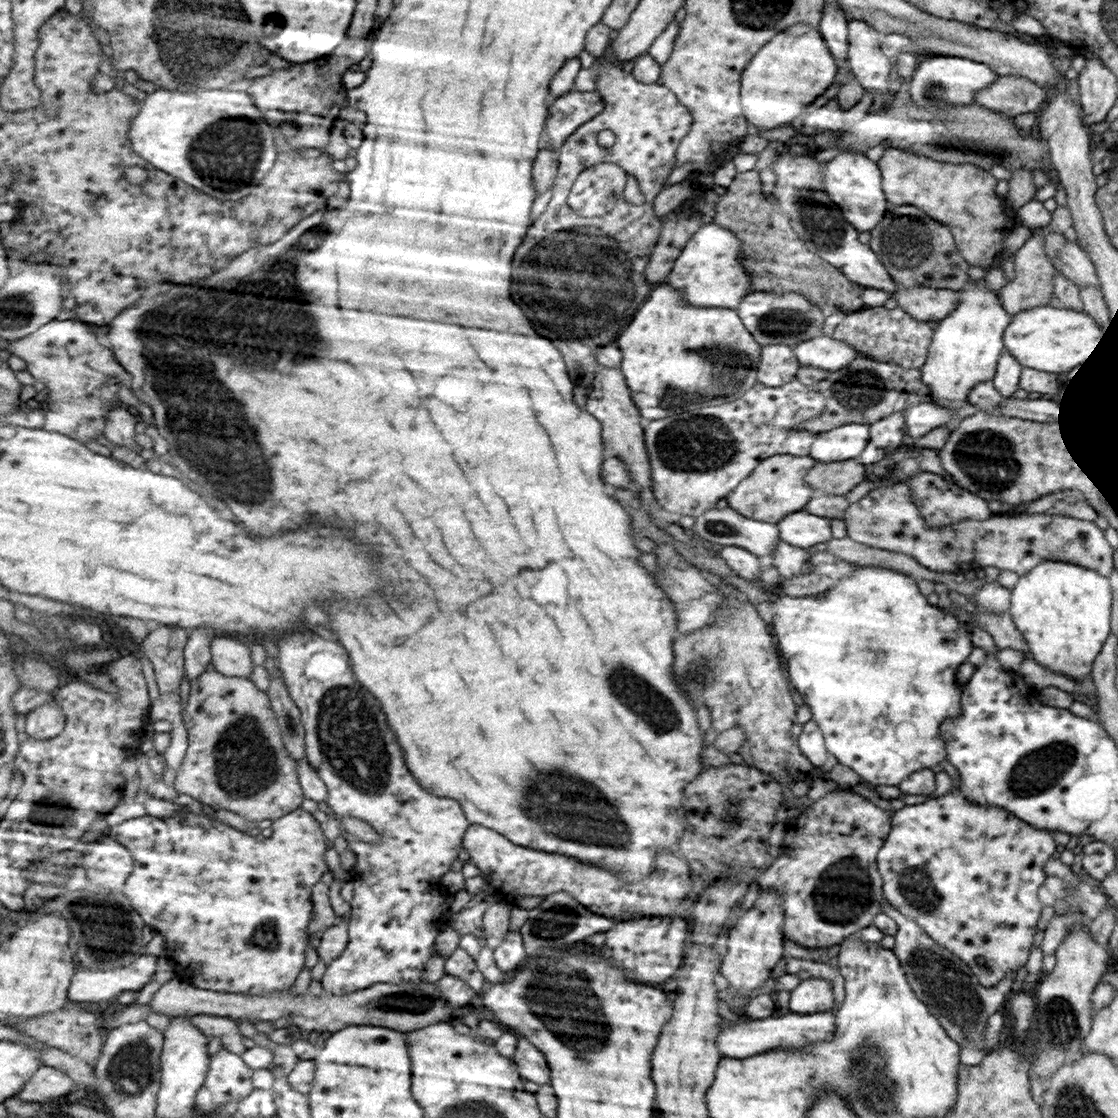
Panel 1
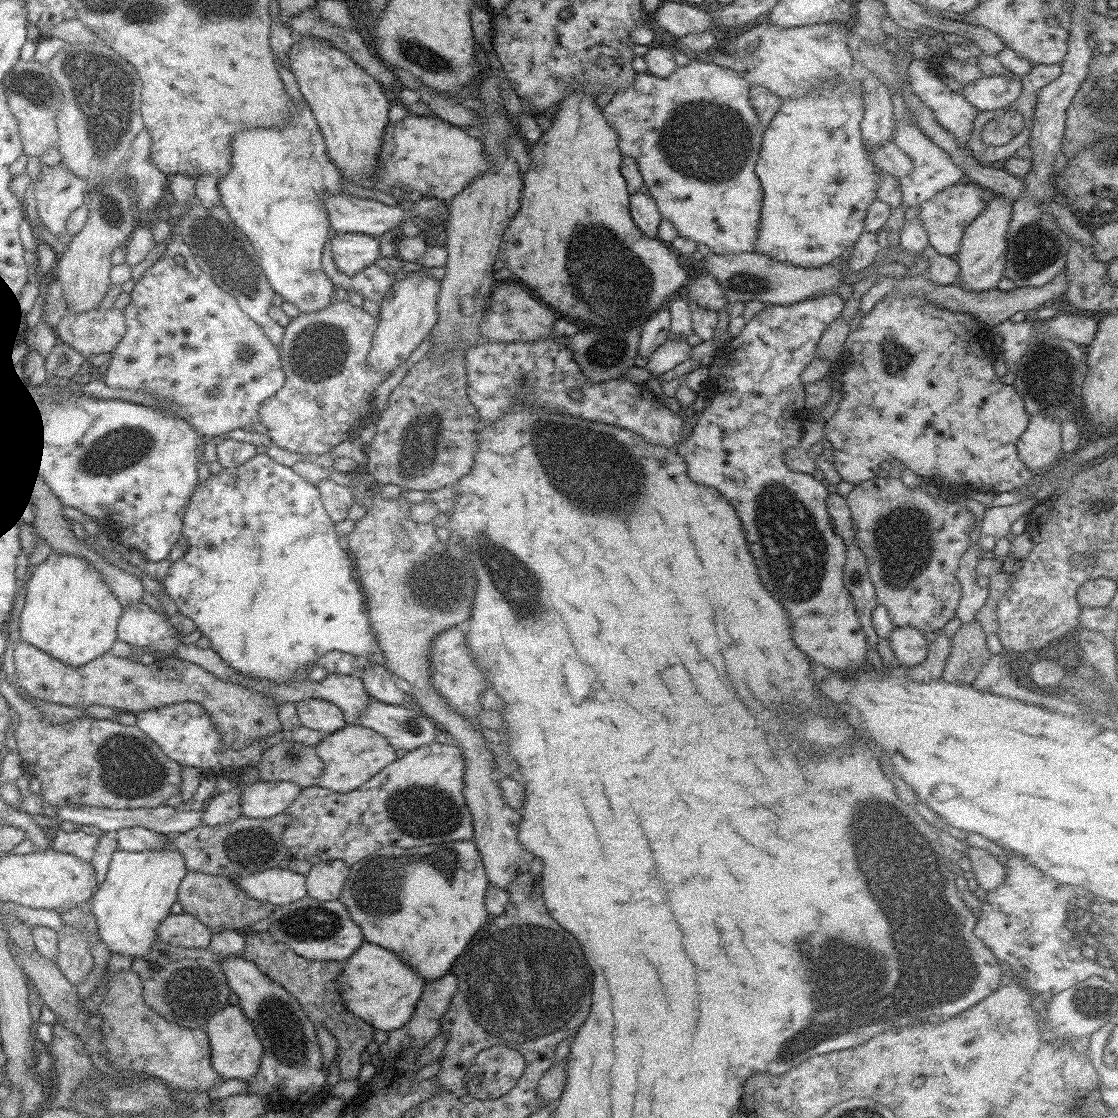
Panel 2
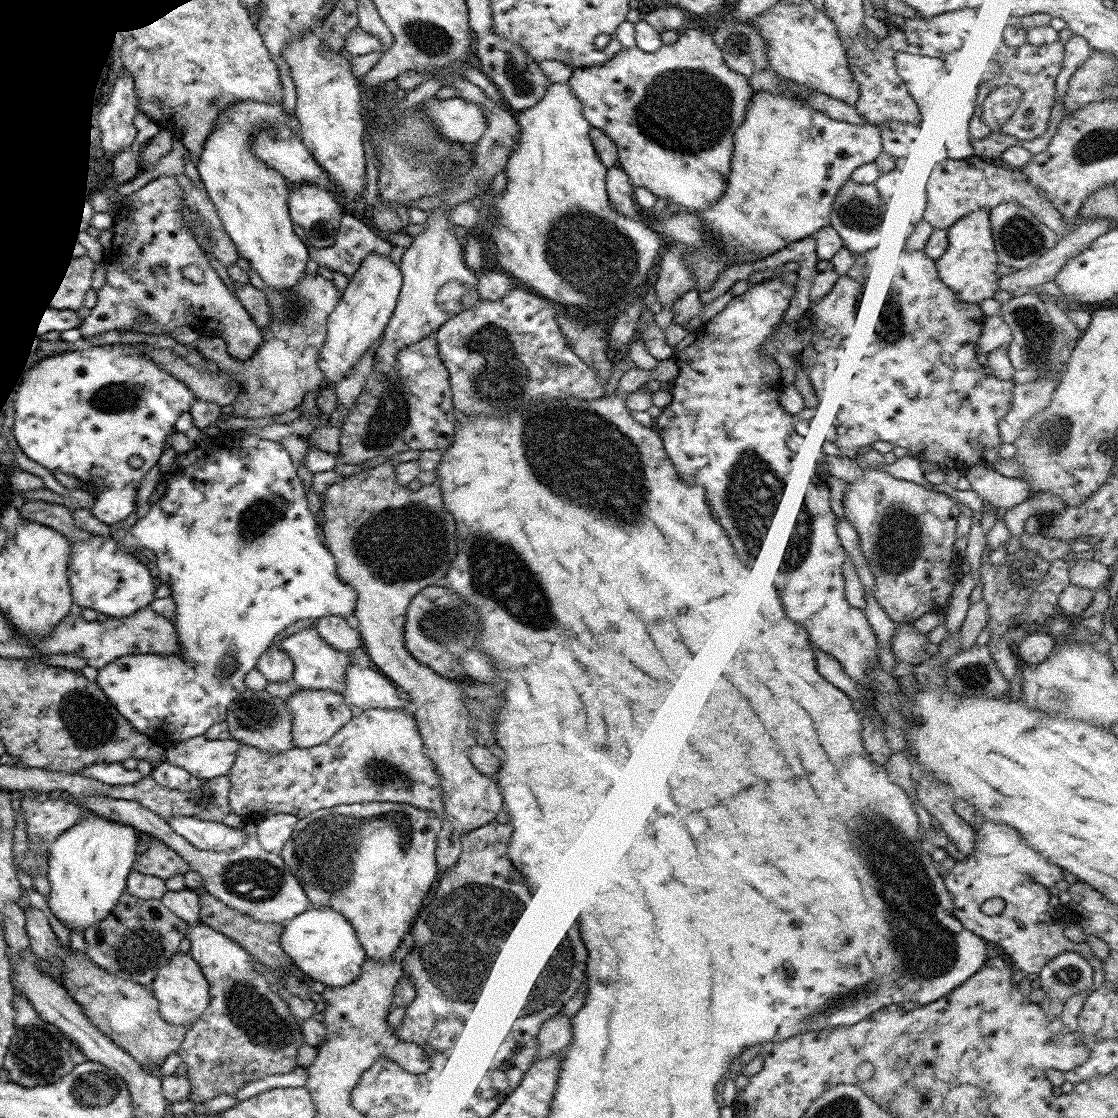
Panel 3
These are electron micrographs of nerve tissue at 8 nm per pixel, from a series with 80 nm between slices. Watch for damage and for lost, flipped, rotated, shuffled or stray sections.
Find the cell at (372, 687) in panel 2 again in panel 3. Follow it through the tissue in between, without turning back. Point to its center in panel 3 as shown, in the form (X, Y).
(335, 630)

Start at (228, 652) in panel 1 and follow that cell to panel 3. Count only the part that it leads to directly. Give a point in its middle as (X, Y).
(909, 646)

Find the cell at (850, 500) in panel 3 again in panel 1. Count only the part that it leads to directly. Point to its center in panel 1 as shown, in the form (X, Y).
(235, 760)

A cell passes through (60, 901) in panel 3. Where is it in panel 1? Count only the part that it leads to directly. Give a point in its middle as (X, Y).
(963, 352)

